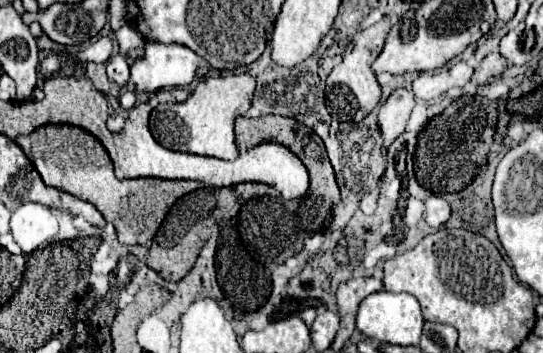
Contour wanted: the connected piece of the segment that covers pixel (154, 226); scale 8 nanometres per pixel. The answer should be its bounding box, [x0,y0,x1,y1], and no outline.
[16,124,204,246]

